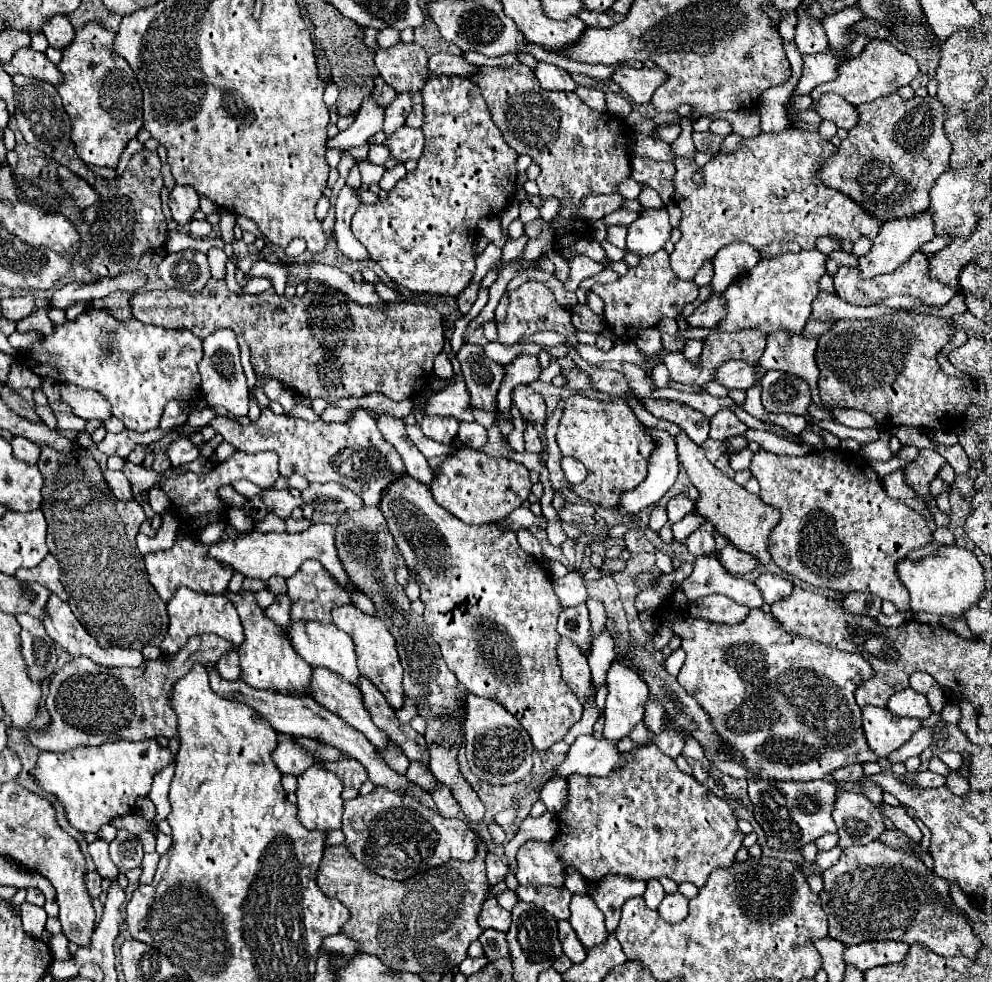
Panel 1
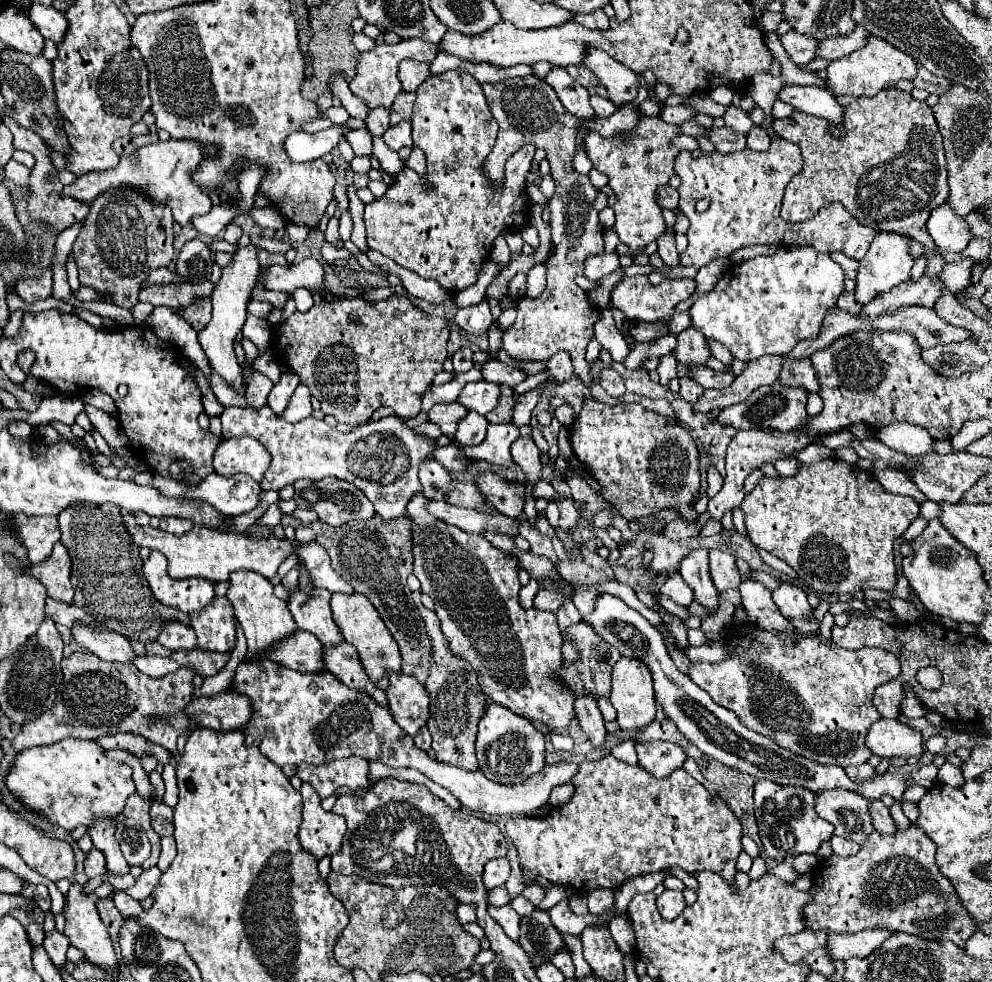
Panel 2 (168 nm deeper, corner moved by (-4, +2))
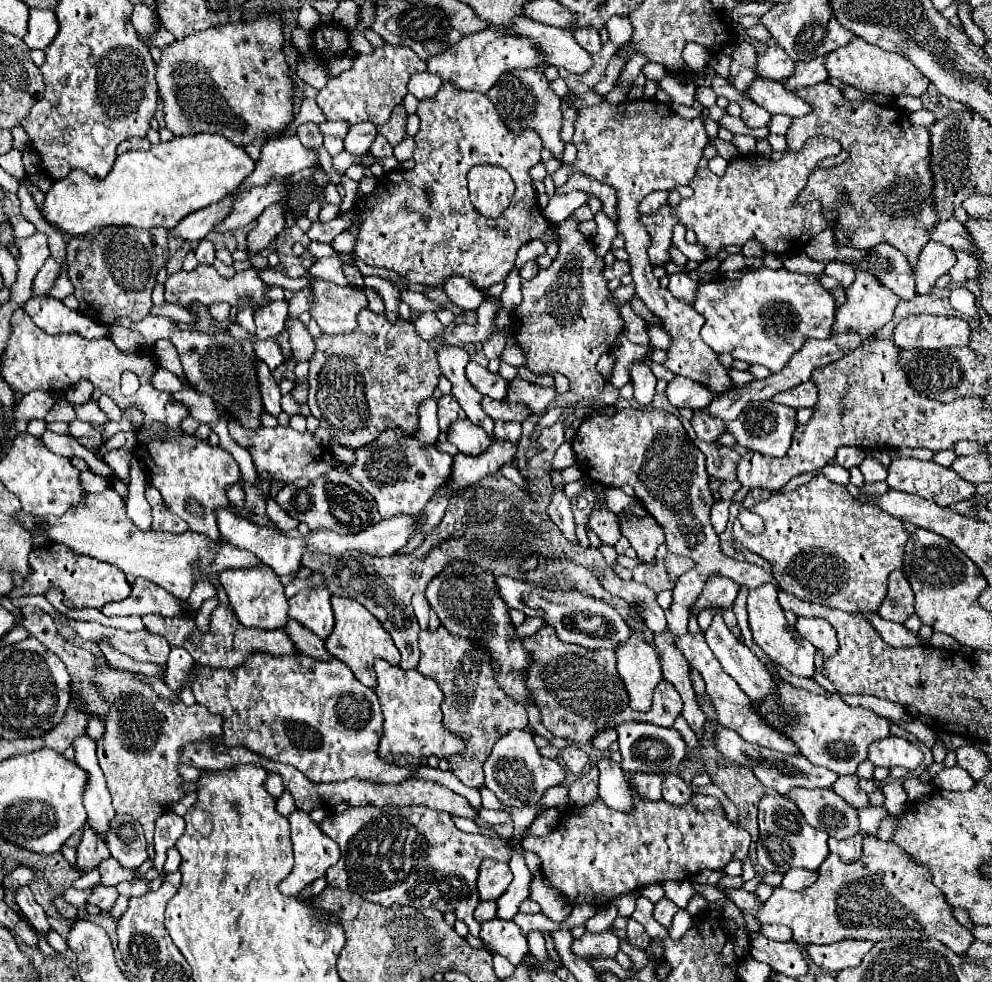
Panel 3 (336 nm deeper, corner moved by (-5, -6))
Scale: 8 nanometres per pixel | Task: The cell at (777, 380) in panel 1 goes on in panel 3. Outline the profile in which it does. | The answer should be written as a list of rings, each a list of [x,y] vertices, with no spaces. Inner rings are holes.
[[[753,401],[745,405],[745,411],[741,411],[737,419],[725,423],[725,427],[741,447],[759,451],[763,455],[783,457],[791,445],[793,429],[797,427],[797,411],[785,405],[777,405],[773,401]]]

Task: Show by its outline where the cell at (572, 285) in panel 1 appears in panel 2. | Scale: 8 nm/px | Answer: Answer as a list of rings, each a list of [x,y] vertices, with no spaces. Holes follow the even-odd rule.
[[[602,253],[602,255],[594,255],[594,257],[588,257],[586,259],[586,265],[584,265],[584,275],[588,279],[602,279],[604,275],[616,271],[620,267],[620,261],[618,261],[618,253]]]

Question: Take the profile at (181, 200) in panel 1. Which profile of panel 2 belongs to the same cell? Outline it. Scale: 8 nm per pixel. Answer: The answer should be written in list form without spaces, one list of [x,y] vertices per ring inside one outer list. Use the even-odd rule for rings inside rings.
[[[190,139],[158,141],[154,145],[140,147],[132,155],[120,155],[120,163],[108,171],[86,173],[78,177],[72,185],[66,185],[62,189],[62,195],[90,205],[98,195],[104,195],[110,189],[130,187],[136,193],[142,193],[144,197],[150,195],[156,203],[168,205],[172,209],[174,221],[180,225],[186,225],[190,223],[192,215],[204,215],[212,207],[210,197],[192,179],[190,172],[194,172],[204,159],[214,159],[216,155],[218,155],[218,149],[214,145],[204,145],[200,141],[190,141]]]

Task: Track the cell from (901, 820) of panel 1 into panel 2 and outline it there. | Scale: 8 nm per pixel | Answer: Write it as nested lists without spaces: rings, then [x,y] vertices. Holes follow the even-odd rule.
[[[910,825],[906,831],[898,831],[892,836],[880,831],[872,831],[860,851],[852,857],[830,855],[824,859],[820,873],[814,877],[810,887],[812,901],[802,909],[806,927],[812,931],[828,931],[828,933],[844,933],[844,931],[864,931],[864,929],[886,929],[886,931],[904,931],[924,939],[948,939],[958,947],[964,947],[966,941],[974,935],[976,923],[960,907],[960,899],[956,899],[956,891],[952,891],[952,883],[940,875],[938,865],[934,861],[936,845],[916,827]]]

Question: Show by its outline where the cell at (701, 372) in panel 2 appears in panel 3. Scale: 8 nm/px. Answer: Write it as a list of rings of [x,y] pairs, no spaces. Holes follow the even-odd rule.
[[[675,377],[673,381],[669,381],[667,397],[669,397],[671,405],[689,407],[689,409],[697,409],[697,407],[703,409],[713,401],[713,395],[709,395],[709,391],[705,391],[705,387],[701,387],[699,383],[693,383],[693,379],[685,379],[685,377]]]

